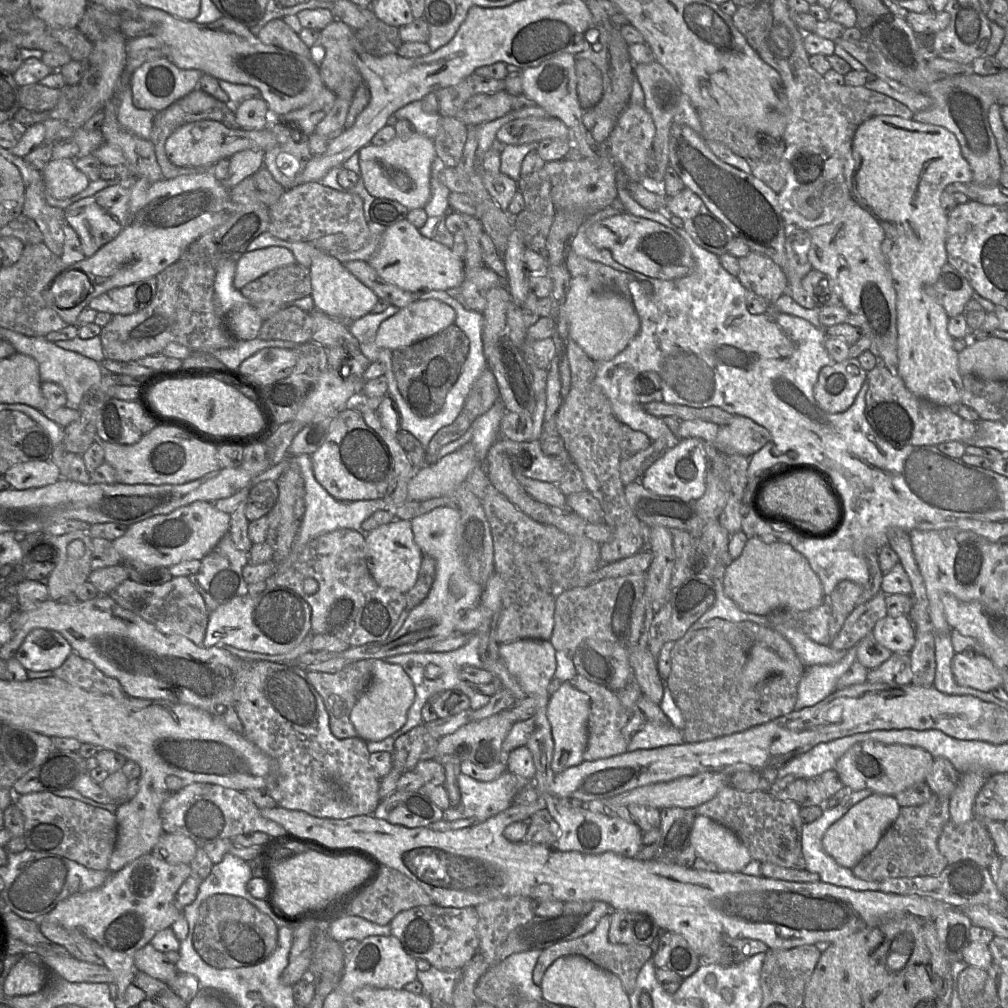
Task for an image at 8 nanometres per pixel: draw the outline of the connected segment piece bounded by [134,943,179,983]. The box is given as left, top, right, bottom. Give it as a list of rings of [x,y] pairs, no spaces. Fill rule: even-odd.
[[[151,943],[135,953],[134,964],[138,971],[164,983],[174,979],[179,973],[175,964],[171,963],[164,953],[156,950]]]

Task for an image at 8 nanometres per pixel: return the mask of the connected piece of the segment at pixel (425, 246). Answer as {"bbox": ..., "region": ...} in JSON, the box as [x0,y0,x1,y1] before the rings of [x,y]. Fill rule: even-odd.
{"bbox":[367,218,465,295],"region":[[[407,218],[386,227],[380,237],[377,250],[367,263],[387,282],[416,295],[433,290],[449,291],[460,286],[465,277],[464,261],[455,255],[451,248],[420,234],[419,229]]]}

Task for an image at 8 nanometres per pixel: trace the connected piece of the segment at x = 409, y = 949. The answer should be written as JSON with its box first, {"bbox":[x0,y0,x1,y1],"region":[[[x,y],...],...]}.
{"bbox":[390,904,479,970],"region":[[[436,904],[418,906],[398,913],[390,922],[391,935],[396,937],[405,951],[415,959],[427,960],[440,970],[463,969],[479,950],[478,915],[475,907],[441,907]]]}

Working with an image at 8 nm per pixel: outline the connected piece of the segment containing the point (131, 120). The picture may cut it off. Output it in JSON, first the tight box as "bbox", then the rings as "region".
{"bbox":[117,76,155,139],"region":[[[121,76],[121,90],[118,93],[118,110],[117,118],[120,125],[128,132],[141,137],[143,139],[150,139],[153,123],[155,119],[155,112],[150,110],[138,109],[133,105],[132,102],[132,91],[128,83],[122,87],[122,76]]]}

